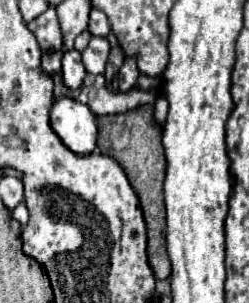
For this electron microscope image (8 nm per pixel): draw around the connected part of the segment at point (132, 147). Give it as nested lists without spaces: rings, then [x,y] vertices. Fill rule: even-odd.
[[[142,106],[118,116],[100,116],[98,148],[102,154],[112,156],[124,168],[132,188],[136,190],[148,230],[148,248],[146,248],[148,264],[158,280],[166,280],[170,276],[170,260],[166,254],[166,210],[164,210],[164,188],[162,188],[166,174],[166,158],[162,148],[162,130],[154,124],[152,106]]]

